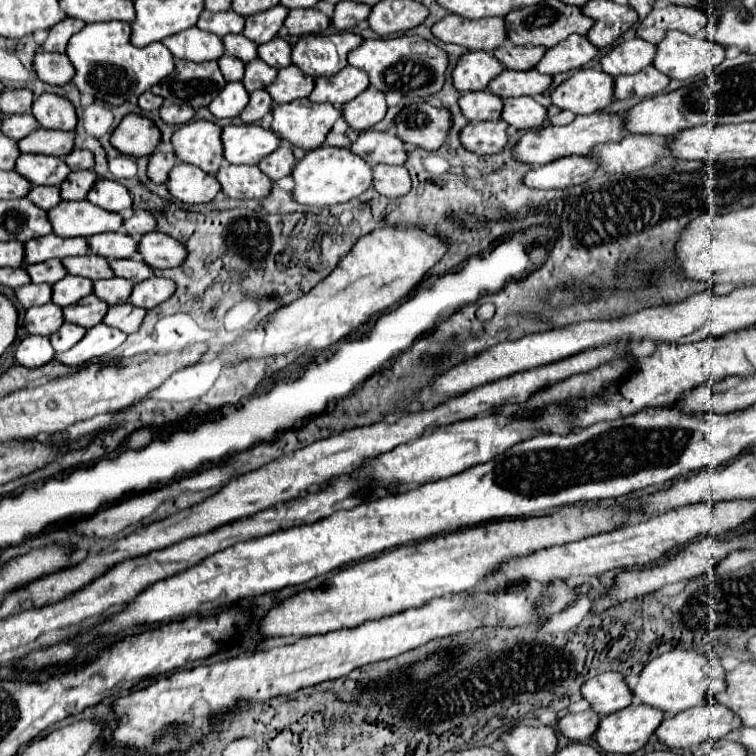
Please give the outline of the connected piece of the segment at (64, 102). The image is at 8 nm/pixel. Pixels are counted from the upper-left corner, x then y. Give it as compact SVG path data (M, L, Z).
M41 94L33 102L33 116L41 128L75 130L77 114L71 100L59 94Z

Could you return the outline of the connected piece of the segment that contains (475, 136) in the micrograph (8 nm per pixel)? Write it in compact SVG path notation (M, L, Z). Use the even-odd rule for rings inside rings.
M489 120L489 122L469 122L461 130L461 142L469 152L475 154L499 154L505 150L509 142L505 122Z

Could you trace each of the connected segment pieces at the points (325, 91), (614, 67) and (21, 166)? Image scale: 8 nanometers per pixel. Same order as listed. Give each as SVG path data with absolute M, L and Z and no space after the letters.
M345 66L345 70L339 70L339 74L335 74L333 78L317 78L315 90L309 94L309 100L345 106L367 88L369 74L365 74L365 70L357 70L355 66Z
M643 38L625 40L601 58L601 68L613 76L635 74L653 62L655 52L655 44L645 42Z
M21 154L17 158L15 172L25 176L35 186L47 184L47 186L59 186L69 176L69 166L65 166L65 160L53 158L47 154Z

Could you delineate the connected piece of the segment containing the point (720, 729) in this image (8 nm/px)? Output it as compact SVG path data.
M705 702L705 704L699 704L695 708L683 710L671 718L667 716L655 734L669 748L697 748L705 740L719 740L737 728L741 728L741 718L737 718L737 714L733 714L727 706L721 706L715 702Z

